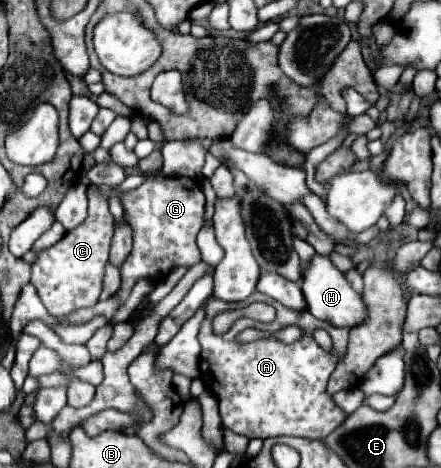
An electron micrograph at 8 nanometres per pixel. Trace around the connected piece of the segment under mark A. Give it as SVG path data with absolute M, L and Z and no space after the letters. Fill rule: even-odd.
M254 292L246 304L266 302L276 308L276 320L270 324L260 324L256 320L240 318L224 336L216 336L212 332L212 318L220 312L234 310L238 304L224 304L224 300L212 300L206 306L206 318L202 322L198 340L202 344L200 356L200 374L206 376L206 384L214 382L214 394L220 402L220 418L222 424L248 438L270 438L270 436L302 436L310 440L324 440L330 432L334 432L344 420L346 414L336 406L332 396L326 392L326 384L336 364L344 358L348 344L348 328L334 328L328 322L316 320L308 310L296 312L280 302ZM298 324L304 330L314 330L320 326L328 326L328 334L332 336L332 350L324 352L312 336L304 336L294 344L282 344L274 338L258 340L252 344L238 344L236 334L244 328L260 328L260 330L280 330L284 326Z

